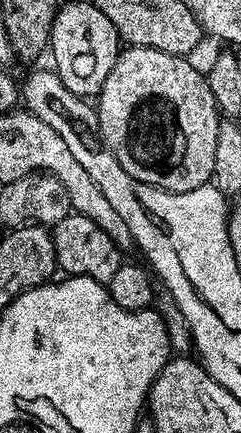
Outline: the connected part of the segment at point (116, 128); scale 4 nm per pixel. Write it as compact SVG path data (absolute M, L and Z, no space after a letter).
M124 46L119 52L113 69L109 69L109 77L105 77L103 88L99 90L97 110L99 113L99 134L103 144L113 153L113 157L117 157L121 169L125 169L125 173L129 173L129 177L133 177L137 181L145 181L149 185L160 187L166 191L192 191L212 178L214 158L217 150L217 129L219 128L221 116L219 108L216 107L213 101L213 93L209 89L205 75L193 69L190 62L184 56L161 53L161 49Z

